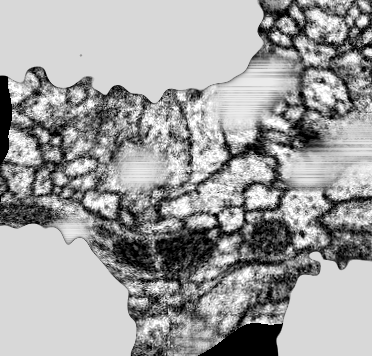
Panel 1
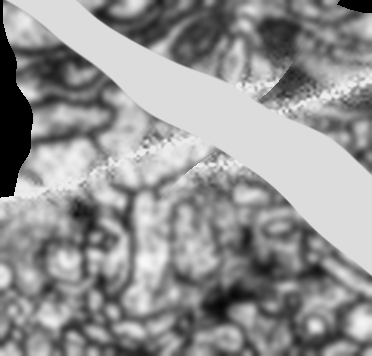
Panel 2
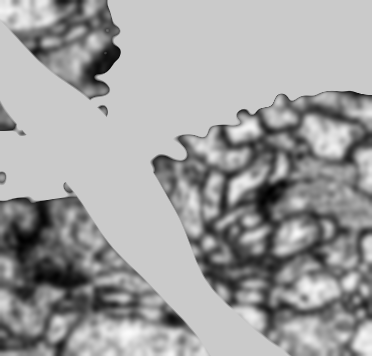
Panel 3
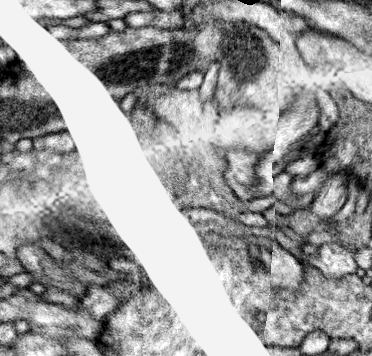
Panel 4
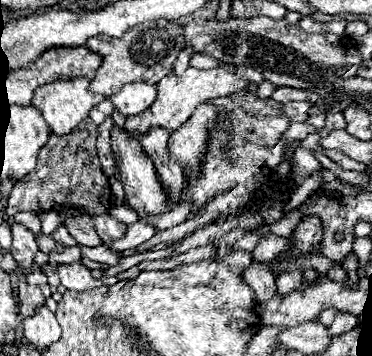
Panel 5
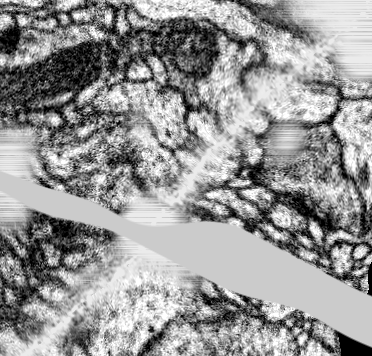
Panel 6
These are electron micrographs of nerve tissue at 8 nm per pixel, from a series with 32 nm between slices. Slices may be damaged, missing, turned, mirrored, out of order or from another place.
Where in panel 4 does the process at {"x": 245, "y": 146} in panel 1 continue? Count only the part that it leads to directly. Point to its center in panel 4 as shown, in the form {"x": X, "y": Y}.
{"x": 238, "y": 177}

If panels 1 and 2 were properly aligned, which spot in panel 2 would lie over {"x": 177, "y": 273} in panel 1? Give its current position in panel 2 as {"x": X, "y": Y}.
{"x": 288, "y": 18}

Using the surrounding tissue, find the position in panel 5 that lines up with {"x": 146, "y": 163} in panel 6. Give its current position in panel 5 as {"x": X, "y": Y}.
{"x": 199, "y": 144}

